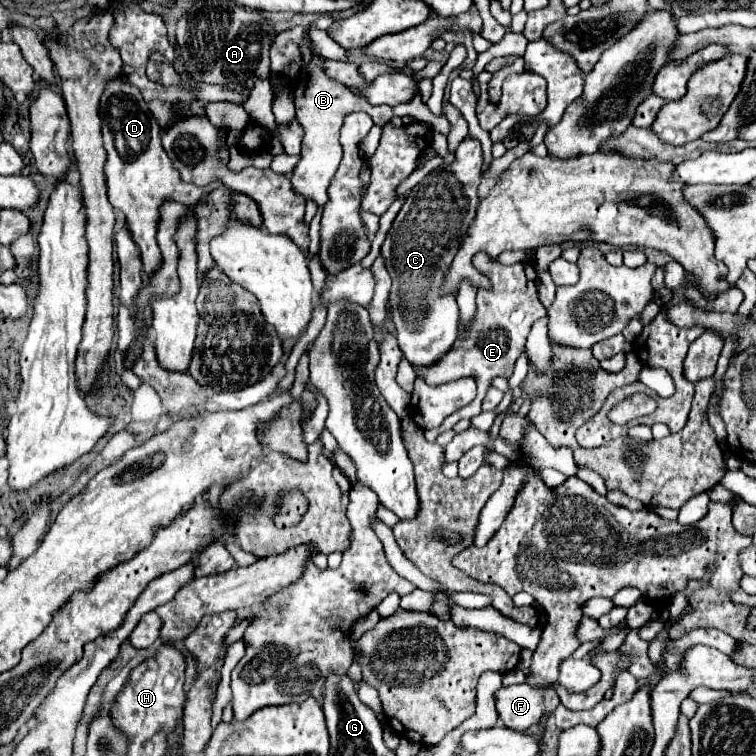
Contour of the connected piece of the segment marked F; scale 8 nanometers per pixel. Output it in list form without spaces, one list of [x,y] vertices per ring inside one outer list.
[[[528,683],[502,687],[496,693],[496,711],[500,721],[514,731],[528,731],[544,715],[558,707],[556,691],[550,687],[532,687]]]

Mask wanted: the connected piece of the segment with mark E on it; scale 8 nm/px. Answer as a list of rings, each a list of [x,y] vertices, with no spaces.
[[[535,250],[527,251],[526,261],[510,265],[498,265],[494,259],[490,259],[486,253],[476,253],[472,263],[474,267],[490,279],[490,289],[478,289],[476,295],[476,315],[472,321],[466,325],[466,337],[456,339],[454,347],[444,353],[436,363],[416,369],[416,375],[422,377],[428,385],[430,383],[448,383],[452,379],[460,377],[474,377],[477,384],[477,395],[475,399],[466,407],[455,411],[448,416],[440,427],[431,430],[425,430],[424,436],[428,442],[434,443],[436,437],[451,430],[462,419],[468,419],[479,415],[482,411],[481,405],[486,391],[492,385],[494,377],[512,377],[514,363],[524,351],[524,341],[532,329],[532,325],[546,315],[544,305],[538,299],[536,285],[530,285],[532,279],[532,269],[528,269],[526,277],[526,267],[530,267],[530,259],[534,257]]]

